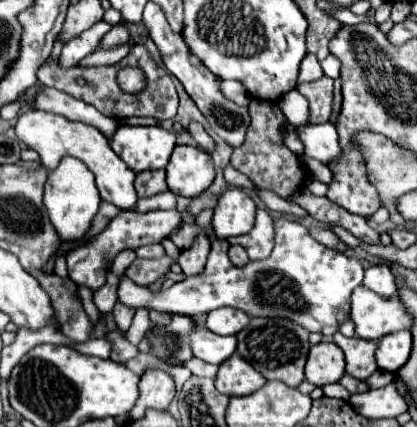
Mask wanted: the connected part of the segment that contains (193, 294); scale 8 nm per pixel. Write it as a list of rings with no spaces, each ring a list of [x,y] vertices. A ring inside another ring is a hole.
[[[279,216],[275,220],[275,246],[273,252],[269,254],[269,258],[259,260],[259,262],[247,262],[245,266],[233,266],[233,262],[227,256],[227,248],[229,242],[227,240],[219,240],[219,238],[211,238],[211,252],[207,258],[207,264],[203,268],[203,272],[195,274],[195,276],[187,276],[185,280],[173,284],[169,290],[153,294],[149,288],[139,286],[135,282],[131,282],[127,276],[121,278],[119,282],[119,302],[139,308],[139,306],[147,306],[151,310],[157,312],[171,312],[171,314],[189,314],[189,316],[205,316],[207,312],[221,308],[221,306],[229,306],[229,308],[237,308],[249,314],[249,318],[291,318],[293,322],[299,322],[309,334],[317,332],[323,338],[333,338],[335,332],[339,332],[339,326],[349,320],[349,312],[351,312],[351,292],[363,282],[363,266],[357,258],[349,258],[343,252],[325,248],[323,244],[319,244],[317,240],[313,240],[307,232],[305,226],[301,226],[295,220],[287,220],[285,216]]]

